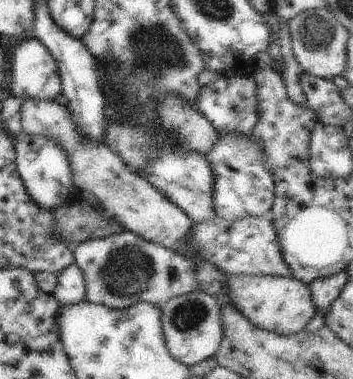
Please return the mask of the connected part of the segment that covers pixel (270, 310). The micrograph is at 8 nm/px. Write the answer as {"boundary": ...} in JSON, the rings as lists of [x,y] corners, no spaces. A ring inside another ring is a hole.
{"boundary":[[[221,272],[227,286],[227,298],[233,306],[257,328],[291,336],[305,329],[309,320],[315,316],[315,304],[311,296],[311,287],[291,276],[283,278],[271,275],[235,275]]]}

